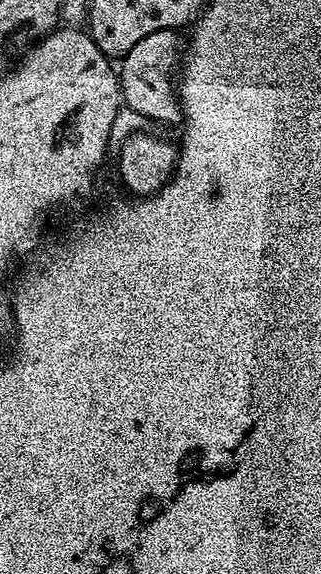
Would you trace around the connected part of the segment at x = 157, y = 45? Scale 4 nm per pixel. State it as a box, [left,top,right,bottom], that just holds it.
[119,29,182,123]

